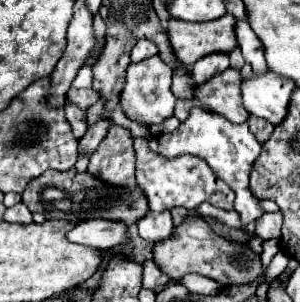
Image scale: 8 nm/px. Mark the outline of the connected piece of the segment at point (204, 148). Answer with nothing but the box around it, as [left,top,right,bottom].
[103,107,265,227]

